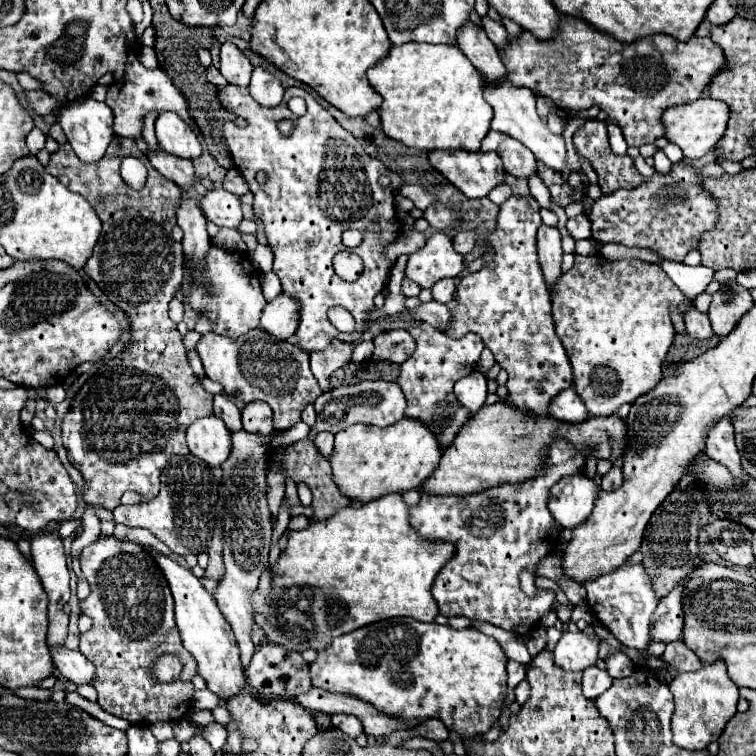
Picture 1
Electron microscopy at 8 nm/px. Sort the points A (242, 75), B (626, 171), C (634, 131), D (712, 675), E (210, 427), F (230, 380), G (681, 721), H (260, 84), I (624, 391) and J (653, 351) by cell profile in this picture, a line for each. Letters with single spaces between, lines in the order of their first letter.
A
B
C
D G
E
F
H
I J

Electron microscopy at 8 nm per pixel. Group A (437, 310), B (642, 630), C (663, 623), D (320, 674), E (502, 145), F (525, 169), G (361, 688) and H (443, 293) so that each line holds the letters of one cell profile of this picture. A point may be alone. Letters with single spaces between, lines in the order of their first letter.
A
B
C
D G
E F
H

